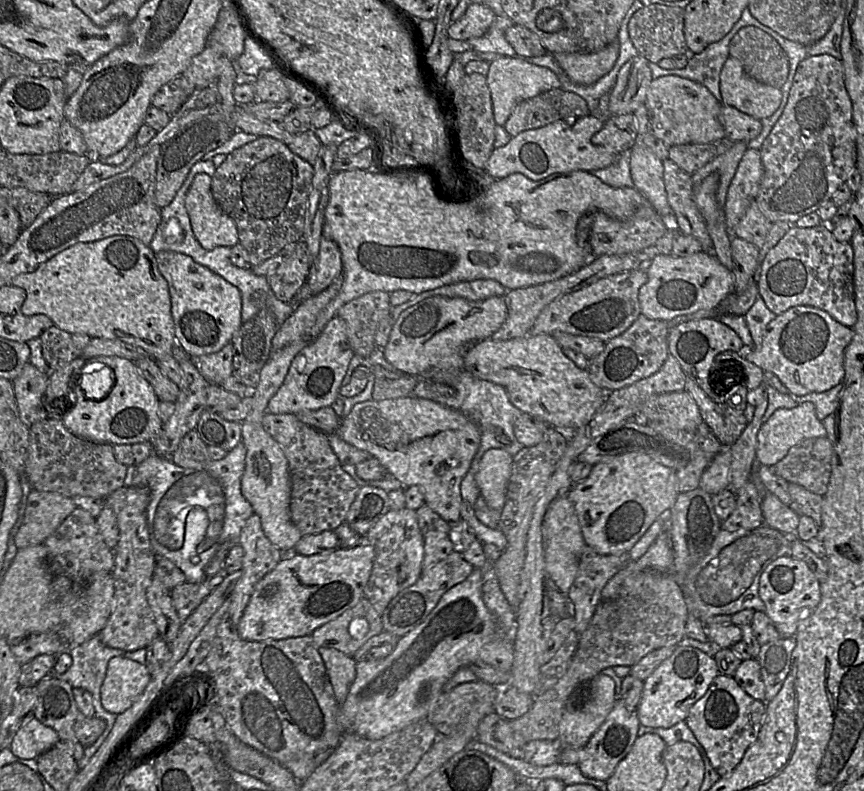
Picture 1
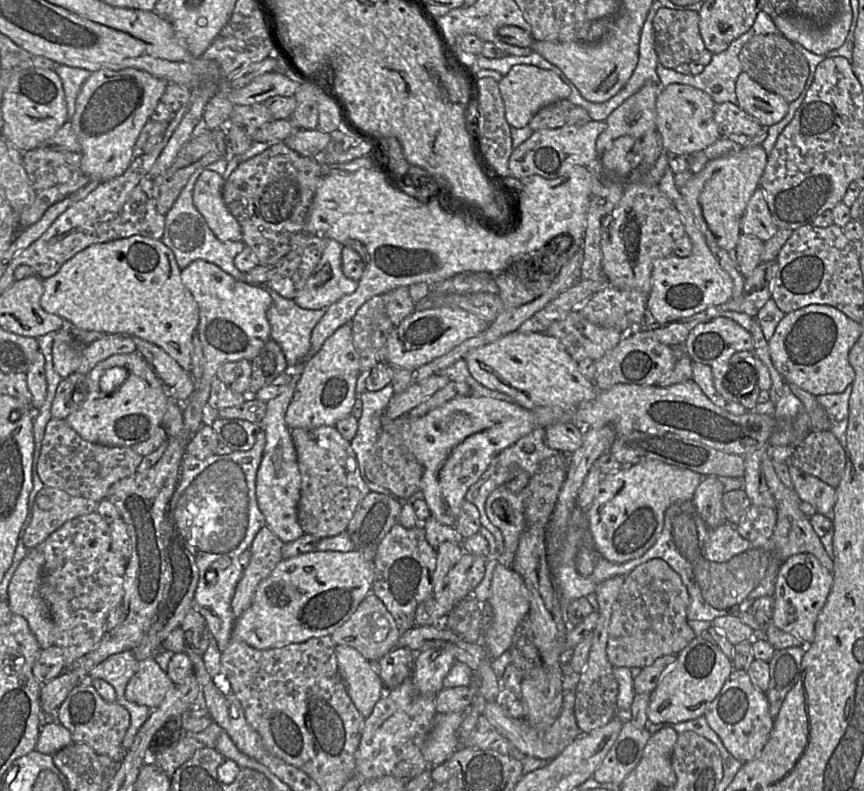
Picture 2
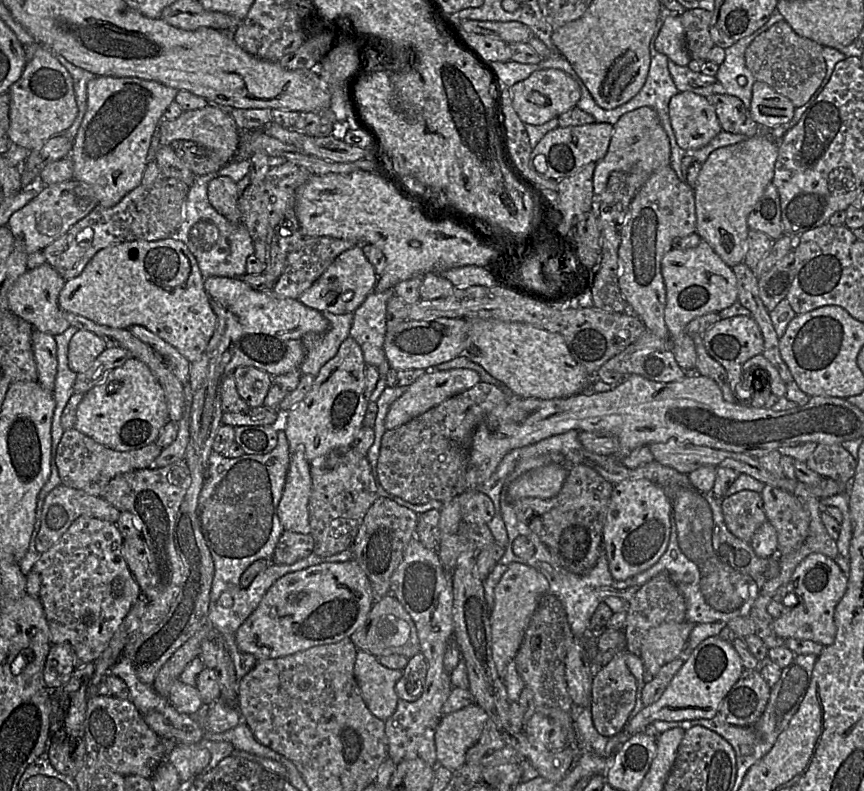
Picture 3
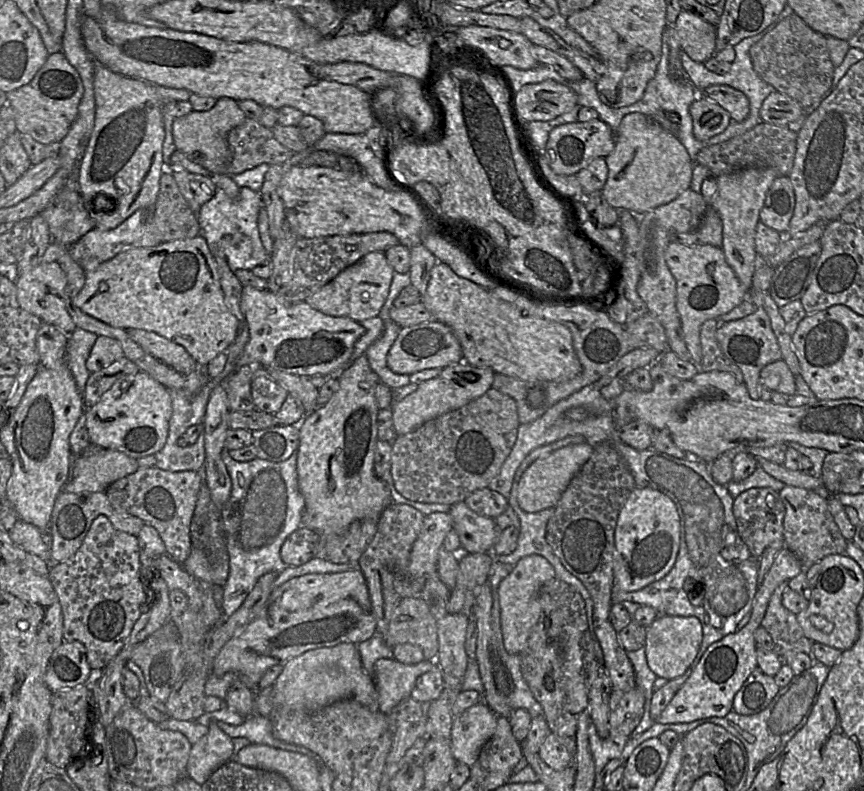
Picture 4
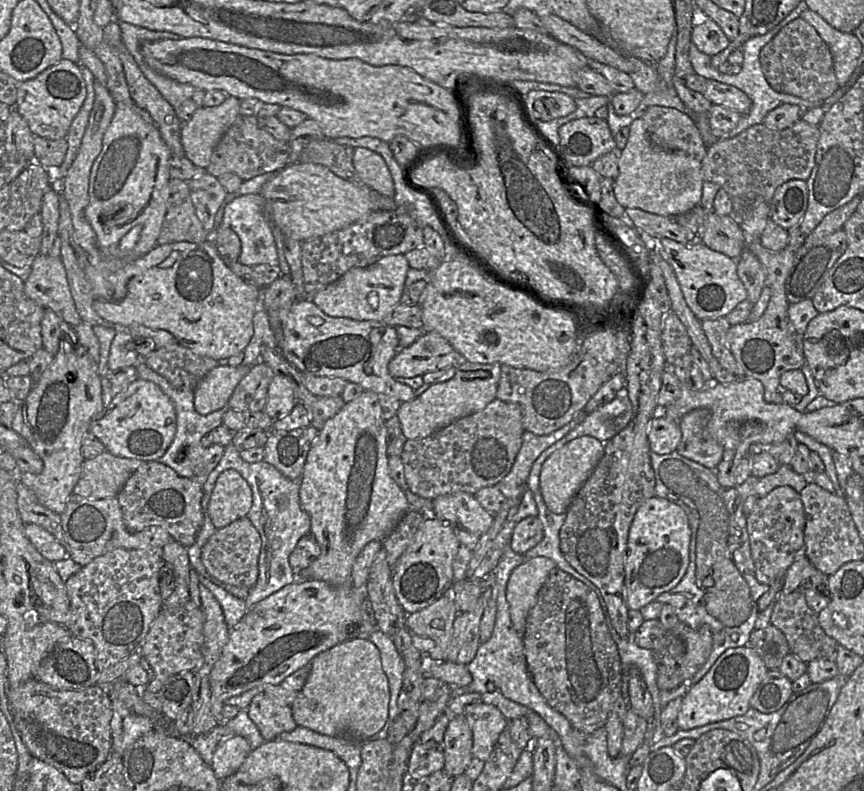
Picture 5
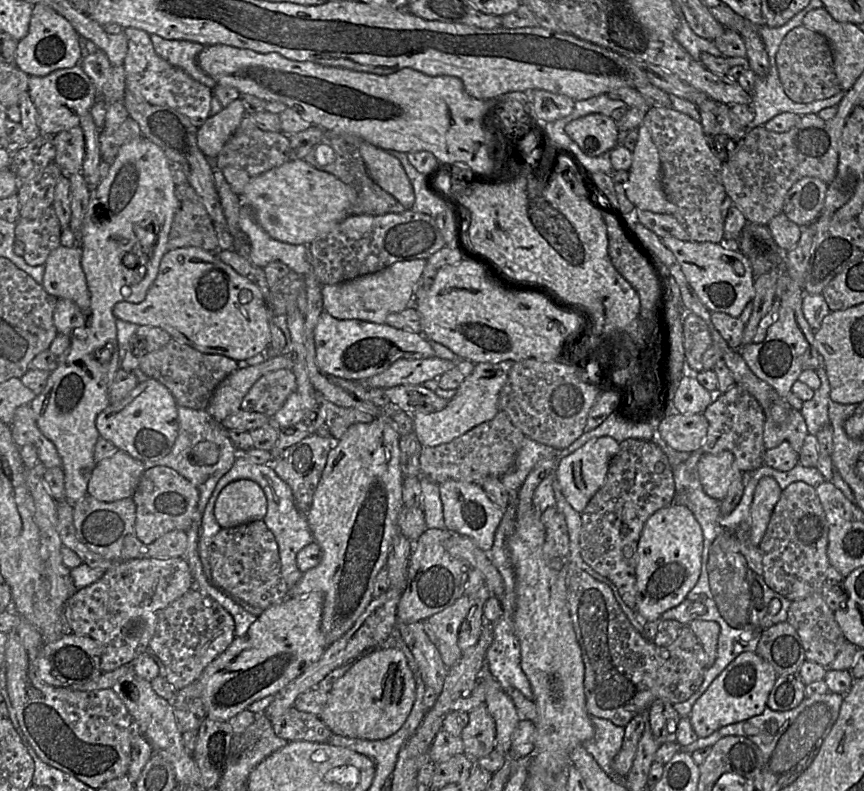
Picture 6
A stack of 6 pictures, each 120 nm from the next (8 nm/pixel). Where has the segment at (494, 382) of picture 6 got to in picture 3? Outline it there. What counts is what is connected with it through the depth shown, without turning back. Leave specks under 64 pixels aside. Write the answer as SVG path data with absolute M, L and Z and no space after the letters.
M456 368L426 372L407 386L406 391L390 405L385 421L386 430L397 428L409 422L444 400L472 388L479 382L481 382L479 374L471 369Z

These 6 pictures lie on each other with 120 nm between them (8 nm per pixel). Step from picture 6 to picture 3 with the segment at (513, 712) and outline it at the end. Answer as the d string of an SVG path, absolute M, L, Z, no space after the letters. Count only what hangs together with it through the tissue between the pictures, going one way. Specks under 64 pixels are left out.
M476 703L442 716L435 732L439 765L452 771L466 763L466 753L480 738L487 713Z

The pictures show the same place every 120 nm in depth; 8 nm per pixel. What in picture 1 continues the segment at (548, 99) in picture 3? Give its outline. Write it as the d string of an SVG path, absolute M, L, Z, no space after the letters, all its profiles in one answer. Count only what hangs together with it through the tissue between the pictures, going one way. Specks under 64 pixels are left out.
M501 56L489 62L486 79L491 93L494 120L500 126L505 124L513 108L521 101L551 89L561 88L561 83L553 71L527 62L523 57Z

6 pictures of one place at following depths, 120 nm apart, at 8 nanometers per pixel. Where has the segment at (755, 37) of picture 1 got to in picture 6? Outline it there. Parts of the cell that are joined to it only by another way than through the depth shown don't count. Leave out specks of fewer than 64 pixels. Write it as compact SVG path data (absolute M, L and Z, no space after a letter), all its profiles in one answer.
M803 24L785 35L775 55L775 64L786 95L795 102L823 100L841 91L829 42L822 34L806 28Z

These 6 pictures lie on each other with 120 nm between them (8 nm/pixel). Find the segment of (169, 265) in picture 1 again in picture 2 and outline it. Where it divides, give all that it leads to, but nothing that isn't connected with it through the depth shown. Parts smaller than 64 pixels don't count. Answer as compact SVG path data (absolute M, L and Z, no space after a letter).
M195 260L182 269L181 281L192 294L199 311L196 337L203 350L203 373L197 389L200 409L205 415L199 430L210 419L207 401L212 382L217 379L218 368L228 362L251 361L271 339L271 327L266 312L272 304L272 298L265 286L238 281L218 266L203 260Z

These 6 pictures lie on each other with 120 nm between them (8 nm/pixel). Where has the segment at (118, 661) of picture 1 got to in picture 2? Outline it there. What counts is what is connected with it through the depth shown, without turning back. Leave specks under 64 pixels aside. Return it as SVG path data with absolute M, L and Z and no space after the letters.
M153 658L138 661L138 669L125 688L125 698L149 708L158 707L167 692L175 686Z

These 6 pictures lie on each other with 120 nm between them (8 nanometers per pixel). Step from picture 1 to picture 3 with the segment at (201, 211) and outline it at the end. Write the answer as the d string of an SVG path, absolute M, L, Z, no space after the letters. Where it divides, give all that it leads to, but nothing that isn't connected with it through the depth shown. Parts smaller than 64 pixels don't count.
M217 176L208 183L207 196L211 206L229 222L241 222L236 183L227 176Z

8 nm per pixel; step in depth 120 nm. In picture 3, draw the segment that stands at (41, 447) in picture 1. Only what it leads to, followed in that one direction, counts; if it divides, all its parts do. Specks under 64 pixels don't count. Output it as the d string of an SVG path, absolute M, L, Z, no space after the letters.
M75 429L65 430L55 449L53 464L58 471L61 485L101 496L105 486L115 477L139 469L149 468L163 449L156 444L138 450L117 452L95 443Z

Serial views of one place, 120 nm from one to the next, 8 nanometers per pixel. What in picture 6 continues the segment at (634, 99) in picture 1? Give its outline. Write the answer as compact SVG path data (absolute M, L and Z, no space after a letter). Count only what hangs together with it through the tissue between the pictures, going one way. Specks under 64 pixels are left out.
M645 124L638 127L638 139L632 154L625 184L628 200L641 210L674 215L677 207L664 194L660 156Z

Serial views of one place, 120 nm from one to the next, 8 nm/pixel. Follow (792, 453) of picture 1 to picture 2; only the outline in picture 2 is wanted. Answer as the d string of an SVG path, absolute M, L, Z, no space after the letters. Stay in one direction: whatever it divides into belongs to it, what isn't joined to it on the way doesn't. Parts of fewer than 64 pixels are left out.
M830 431L810 432L788 460L801 471L836 488L846 464L846 451Z

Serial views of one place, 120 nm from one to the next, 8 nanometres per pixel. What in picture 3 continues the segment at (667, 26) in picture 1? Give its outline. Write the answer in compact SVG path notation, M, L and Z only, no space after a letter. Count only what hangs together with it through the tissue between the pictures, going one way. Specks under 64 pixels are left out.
M686 9L679 16L685 30L686 48L692 60L707 60L714 47L710 35L712 12L704 9Z

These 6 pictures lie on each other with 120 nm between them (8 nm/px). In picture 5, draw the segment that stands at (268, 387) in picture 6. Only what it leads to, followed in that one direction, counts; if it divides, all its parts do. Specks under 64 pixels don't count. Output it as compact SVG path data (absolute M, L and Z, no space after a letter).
M261 361L251 366L248 374L238 383L229 401L229 409L263 411L267 402L269 384L275 376L272 369Z

